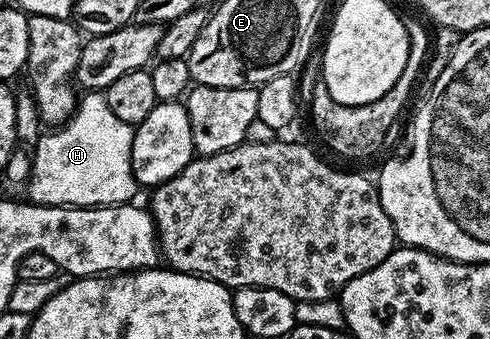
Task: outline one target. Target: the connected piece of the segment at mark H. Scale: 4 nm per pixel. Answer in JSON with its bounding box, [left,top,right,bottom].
[24,90,136,208]

